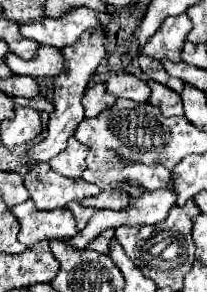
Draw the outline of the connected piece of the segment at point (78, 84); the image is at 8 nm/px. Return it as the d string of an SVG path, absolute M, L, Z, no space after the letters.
M97 26L93 30L87 30L73 46L61 48L63 58L65 58L65 70L55 76L55 84L53 84L53 106L55 106L55 110L49 116L47 136L39 144L35 144L33 148L27 150L27 156L31 158L33 164L49 162L53 156L61 154L65 150L65 146L67 146L69 136L75 134L75 128L83 120L83 106L81 106L83 92L85 92L91 76L95 74L97 66L105 58L105 44L107 44L107 34L105 34L103 26Z

